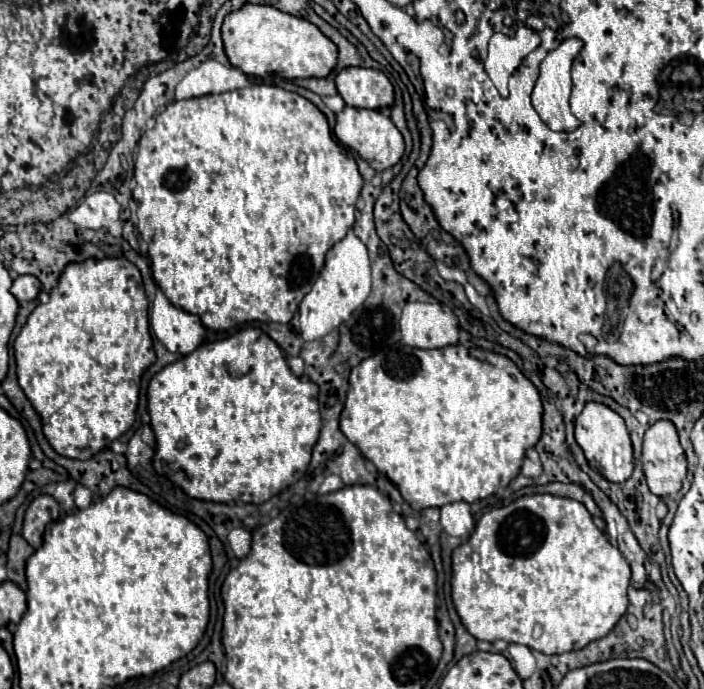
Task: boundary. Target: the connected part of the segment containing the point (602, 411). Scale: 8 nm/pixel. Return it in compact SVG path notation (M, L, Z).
M586 403L582 413L576 417L576 441L584 449L584 455L592 469L596 469L602 477L612 483L622 483L632 475L634 469L634 455L632 455L632 441L624 419L612 411L604 403Z

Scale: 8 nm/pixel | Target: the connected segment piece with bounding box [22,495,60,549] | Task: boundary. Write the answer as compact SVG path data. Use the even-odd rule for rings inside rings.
M40 495L36 497L30 507L26 509L26 517L24 517L24 529L22 529L22 535L24 539L34 547L38 549L42 545L42 535L44 535L44 529L48 523L56 521L58 519L58 513L60 507L58 503L50 497L50 495Z

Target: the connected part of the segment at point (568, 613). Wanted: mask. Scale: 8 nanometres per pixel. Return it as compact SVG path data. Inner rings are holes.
M524 495L524 497L512 501L506 507L486 511L480 517L474 531L476 531L476 541L474 541L474 533L472 533L470 539L466 543L462 543L460 547L456 547L454 553L452 553L452 601L454 601L454 607L456 607L456 611L462 619L464 627L476 639L480 639L480 641L504 639L508 643L530 645L530 649L536 649L536 651L542 651L542 653L548 653L548 655L556 655L556 653L582 649L590 641L608 635L610 629L624 615L624 611L628 607L626 591L628 591L628 585L630 585L630 565L626 563L626 559L618 551L618 547L612 547L610 541L606 539L606 535L594 525L592 515L588 513L588 509L580 501L564 499L564 497L556 497L556 495Z

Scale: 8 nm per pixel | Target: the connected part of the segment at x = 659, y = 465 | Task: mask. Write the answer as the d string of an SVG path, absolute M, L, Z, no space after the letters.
M660 419L648 427L648 431L644 433L644 445L642 445L642 465L644 465L648 487L654 495L666 497L680 491L682 481L686 477L686 455L678 441L678 431L672 421Z

